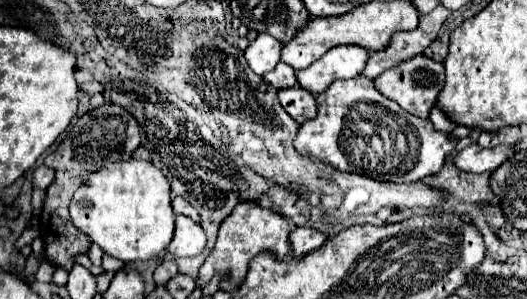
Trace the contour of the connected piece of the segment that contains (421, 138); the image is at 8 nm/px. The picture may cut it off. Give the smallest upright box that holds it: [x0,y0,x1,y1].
[293,76,457,182]

